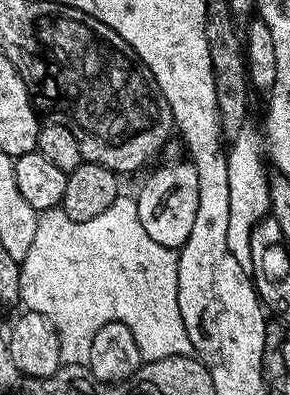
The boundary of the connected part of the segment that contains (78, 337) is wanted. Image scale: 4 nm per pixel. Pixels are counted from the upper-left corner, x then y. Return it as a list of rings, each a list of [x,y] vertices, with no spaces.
[[[120,195],[113,204],[105,211],[101,211],[101,215],[97,215],[97,219],[89,219],[88,221],[74,221],[69,219],[69,215],[65,215],[62,208],[56,207],[48,209],[40,216],[37,223],[37,235],[33,235],[33,247],[29,247],[29,255],[21,258],[19,274],[21,275],[21,295],[19,301],[22,302],[30,312],[45,315],[45,319],[49,319],[49,323],[53,323],[53,327],[57,331],[57,339],[61,339],[61,359],[63,365],[87,365],[89,359],[89,351],[93,343],[93,335],[97,335],[97,331],[101,331],[101,327],[105,327],[105,323],[116,321],[125,327],[129,327],[129,331],[133,331],[133,339],[137,339],[137,347],[141,351],[144,362],[156,361],[157,359],[169,359],[170,357],[185,357],[192,352],[189,343],[189,335],[185,331],[185,323],[181,319],[181,307],[177,307],[177,263],[179,262],[179,254],[176,250],[165,247],[161,243],[156,243],[154,239],[149,239],[149,234],[145,232],[145,227],[141,227],[141,219],[137,211],[137,200],[134,196]]]

